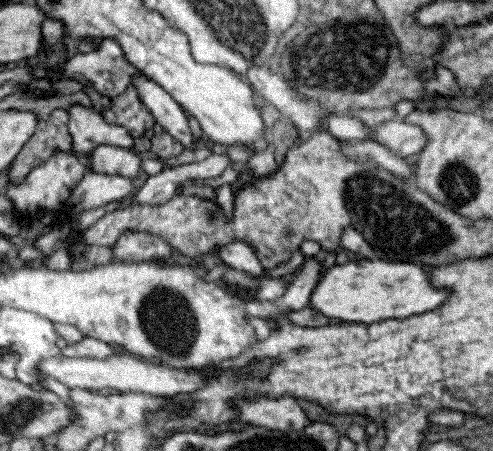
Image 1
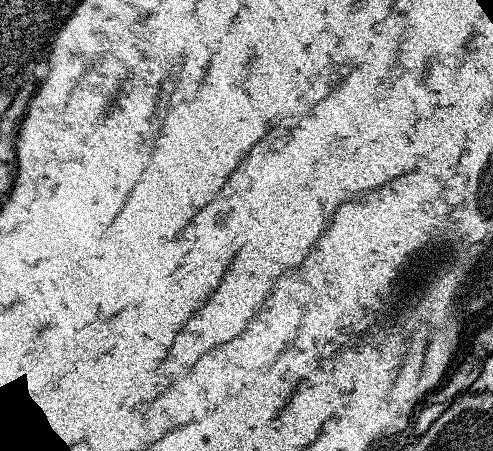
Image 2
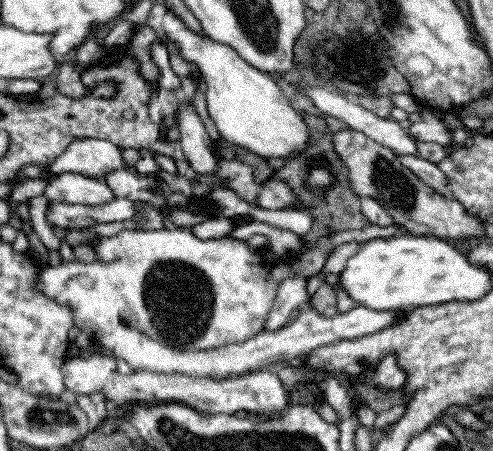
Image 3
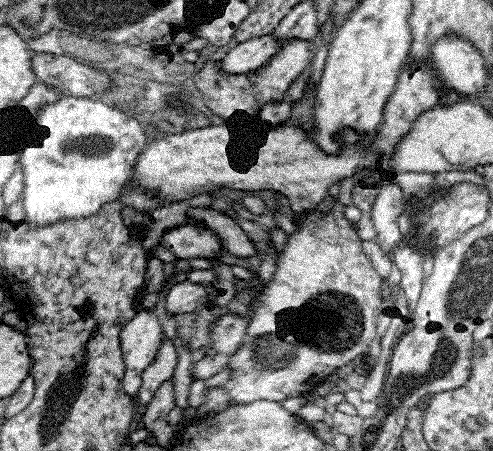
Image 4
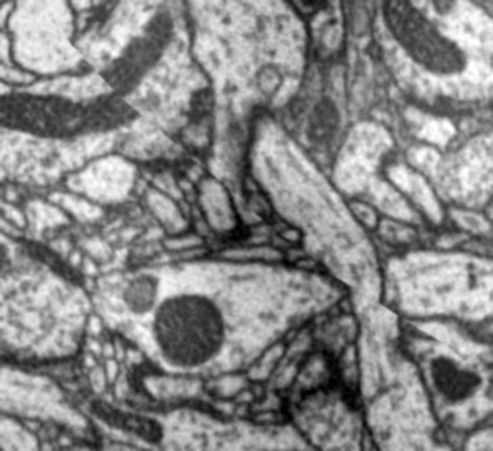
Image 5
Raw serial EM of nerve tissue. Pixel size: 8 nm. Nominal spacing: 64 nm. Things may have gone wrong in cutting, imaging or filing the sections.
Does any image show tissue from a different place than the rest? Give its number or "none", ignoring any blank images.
2

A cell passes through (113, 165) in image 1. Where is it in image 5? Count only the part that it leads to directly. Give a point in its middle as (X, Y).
(167, 212)

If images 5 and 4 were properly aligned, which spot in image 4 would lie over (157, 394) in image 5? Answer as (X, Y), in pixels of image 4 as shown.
(374, 369)

